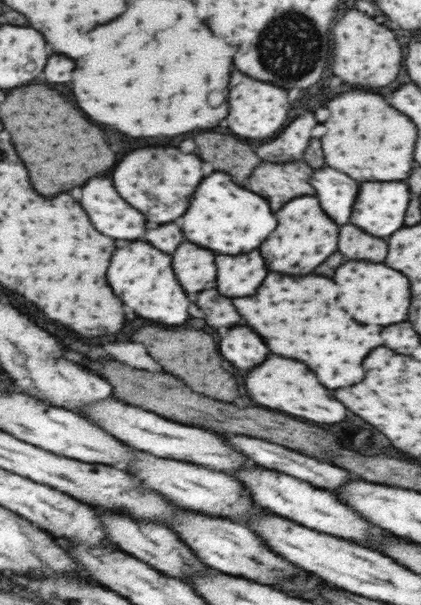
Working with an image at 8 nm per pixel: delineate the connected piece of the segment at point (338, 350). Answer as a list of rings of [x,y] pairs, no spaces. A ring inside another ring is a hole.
[[[257,249],[247,255],[219,255],[219,287],[215,291],[229,299],[245,297],[231,301],[243,321],[259,331],[263,339],[267,339],[271,353],[307,363],[307,367],[319,375],[319,383],[323,383],[323,387],[339,389],[359,383],[363,379],[363,357],[371,349],[383,345],[383,339],[379,337],[381,327],[359,325],[355,319],[351,319],[349,307],[353,305],[347,305],[349,301],[339,301],[339,287],[333,283],[333,279],[271,273],[267,275],[267,283],[259,287],[265,279],[265,273],[267,269]],[[257,287],[259,295],[255,295]]]

